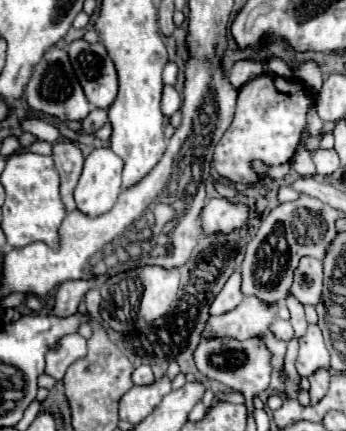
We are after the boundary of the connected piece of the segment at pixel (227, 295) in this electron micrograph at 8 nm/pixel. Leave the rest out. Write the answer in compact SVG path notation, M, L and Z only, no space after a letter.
M234 271L226 285L222 287L222 291L212 301L210 315L222 315L226 311L232 311L234 307L238 307L238 303L242 303L242 299L244 295L240 291L240 271Z

